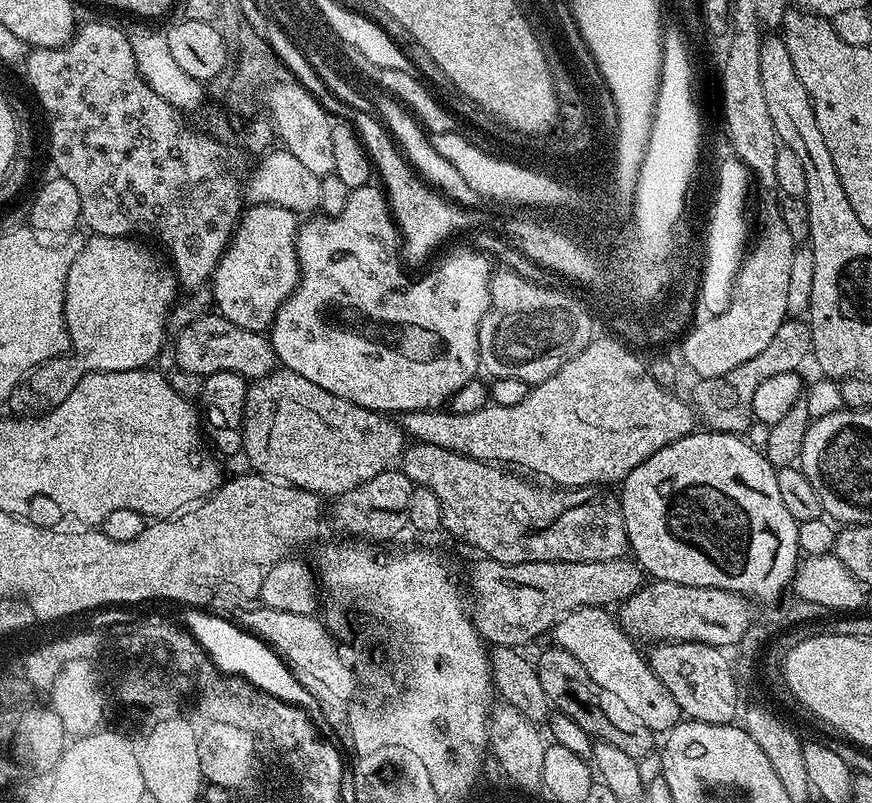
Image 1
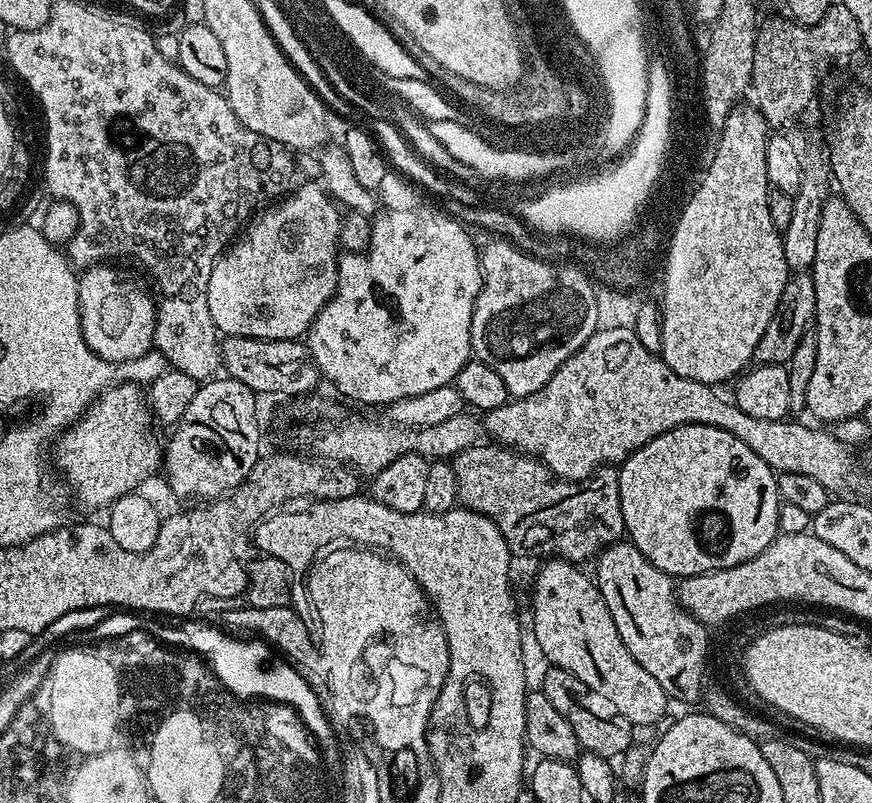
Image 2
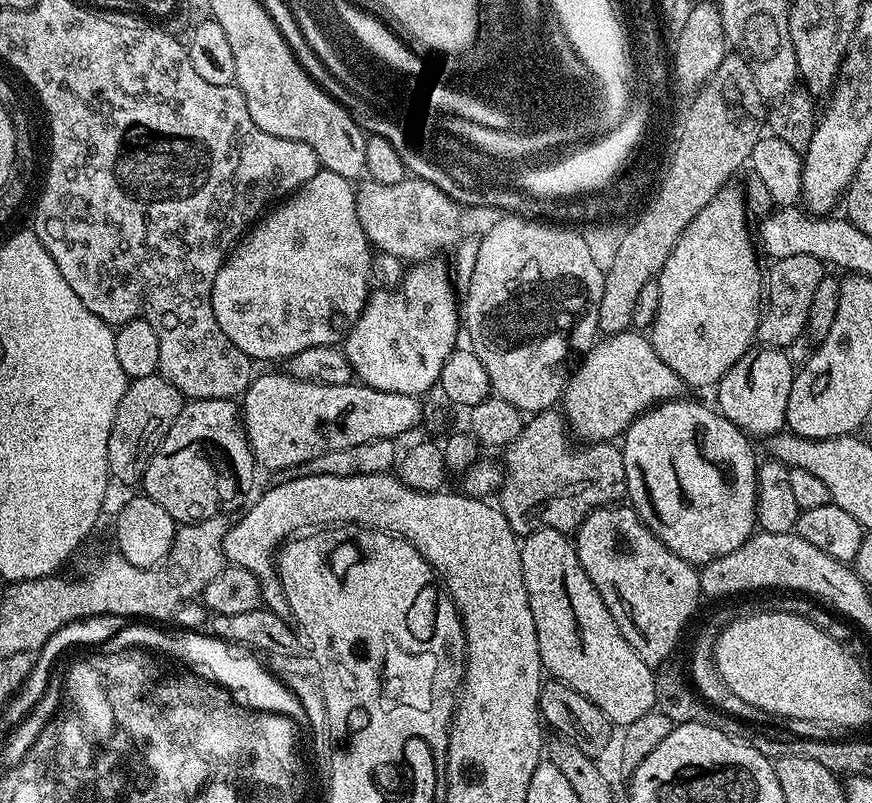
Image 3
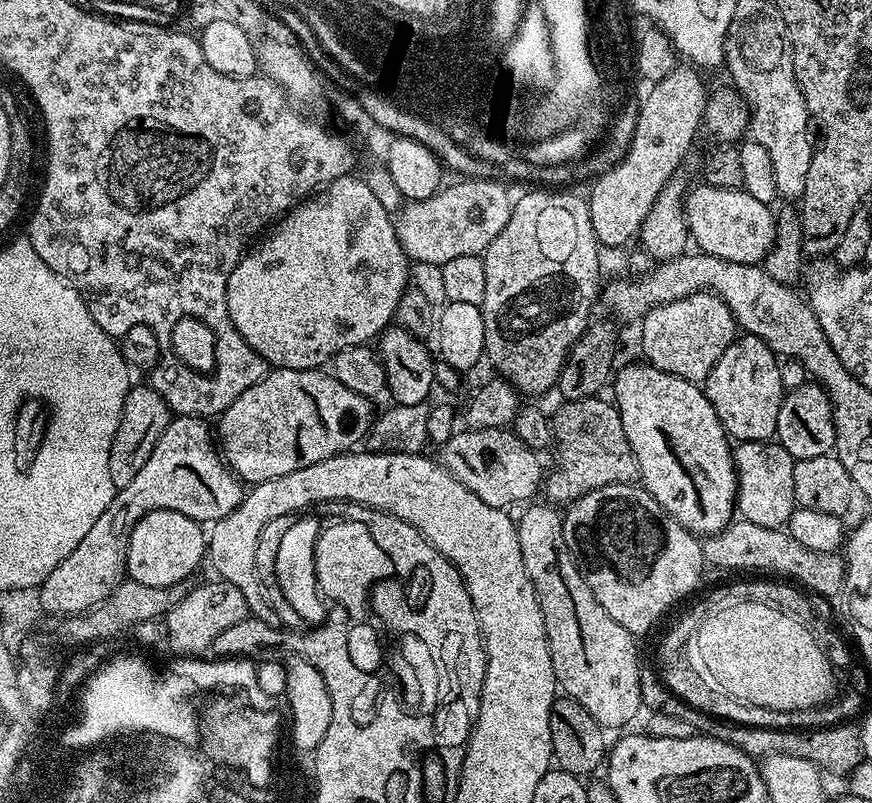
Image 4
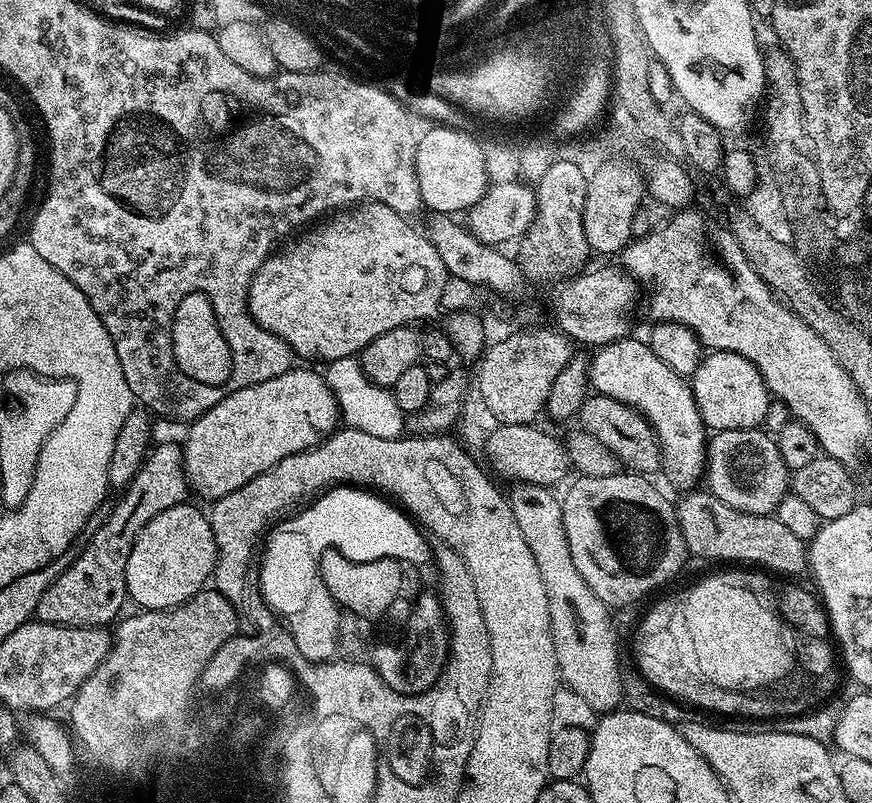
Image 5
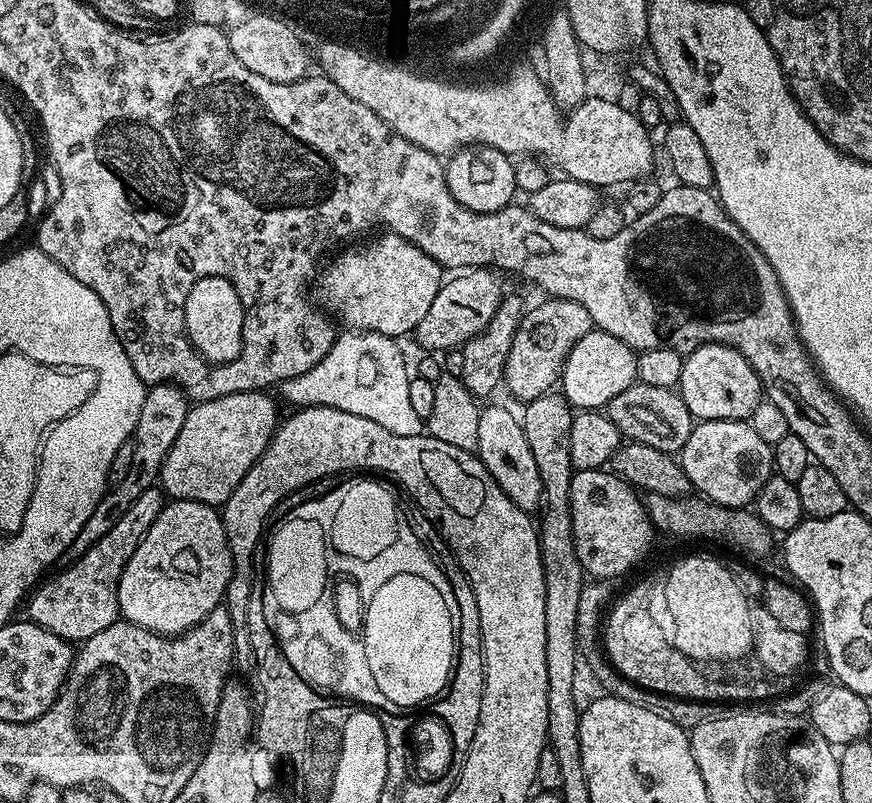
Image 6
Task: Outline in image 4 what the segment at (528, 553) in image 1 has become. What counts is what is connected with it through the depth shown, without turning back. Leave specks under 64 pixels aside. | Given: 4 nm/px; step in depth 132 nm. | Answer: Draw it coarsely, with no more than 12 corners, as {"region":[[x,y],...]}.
{"region":[[611,399],[561,403],[556,469],[542,492],[567,506],[635,484],[638,458]]}

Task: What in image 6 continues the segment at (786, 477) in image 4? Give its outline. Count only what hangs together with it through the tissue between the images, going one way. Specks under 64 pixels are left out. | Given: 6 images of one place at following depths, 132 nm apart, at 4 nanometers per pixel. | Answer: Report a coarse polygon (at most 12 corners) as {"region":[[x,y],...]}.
{"region":[[746,420],[693,423],[678,459],[693,489],[743,509],[774,475]]}

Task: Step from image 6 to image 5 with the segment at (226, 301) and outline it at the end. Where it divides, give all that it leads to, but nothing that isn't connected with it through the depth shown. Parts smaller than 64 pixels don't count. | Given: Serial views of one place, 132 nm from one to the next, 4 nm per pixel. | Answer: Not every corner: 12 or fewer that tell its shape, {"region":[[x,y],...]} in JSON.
{"region":[[201,292],[172,319],[179,369],[222,385],[232,355],[216,311]]}

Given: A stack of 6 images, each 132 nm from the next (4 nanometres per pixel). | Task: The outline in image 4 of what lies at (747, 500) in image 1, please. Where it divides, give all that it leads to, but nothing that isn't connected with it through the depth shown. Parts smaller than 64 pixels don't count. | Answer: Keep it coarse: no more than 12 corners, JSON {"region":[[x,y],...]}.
{"region":[[626,365],[614,403],[639,483],[701,538],[736,461],[699,383]]}

